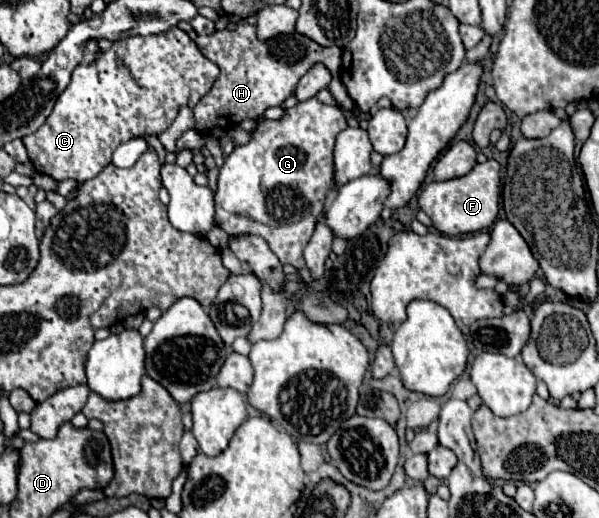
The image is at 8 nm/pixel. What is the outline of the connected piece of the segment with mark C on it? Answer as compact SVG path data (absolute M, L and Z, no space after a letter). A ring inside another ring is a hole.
M180 28L150 36L146 50L150 50L154 70L158 70L146 86L134 82L134 74L130 74L130 66L122 62L122 54L102 54L96 64L80 64L74 68L72 82L58 96L46 126L22 138L36 172L48 174L54 180L72 178L86 182L94 178L110 164L116 146L136 136L158 136L164 132L176 118L178 108L184 104L194 108L220 74L218 66L208 60L198 44ZM120 64L124 68L120 68ZM122 70L128 72L128 76L120 76Z

